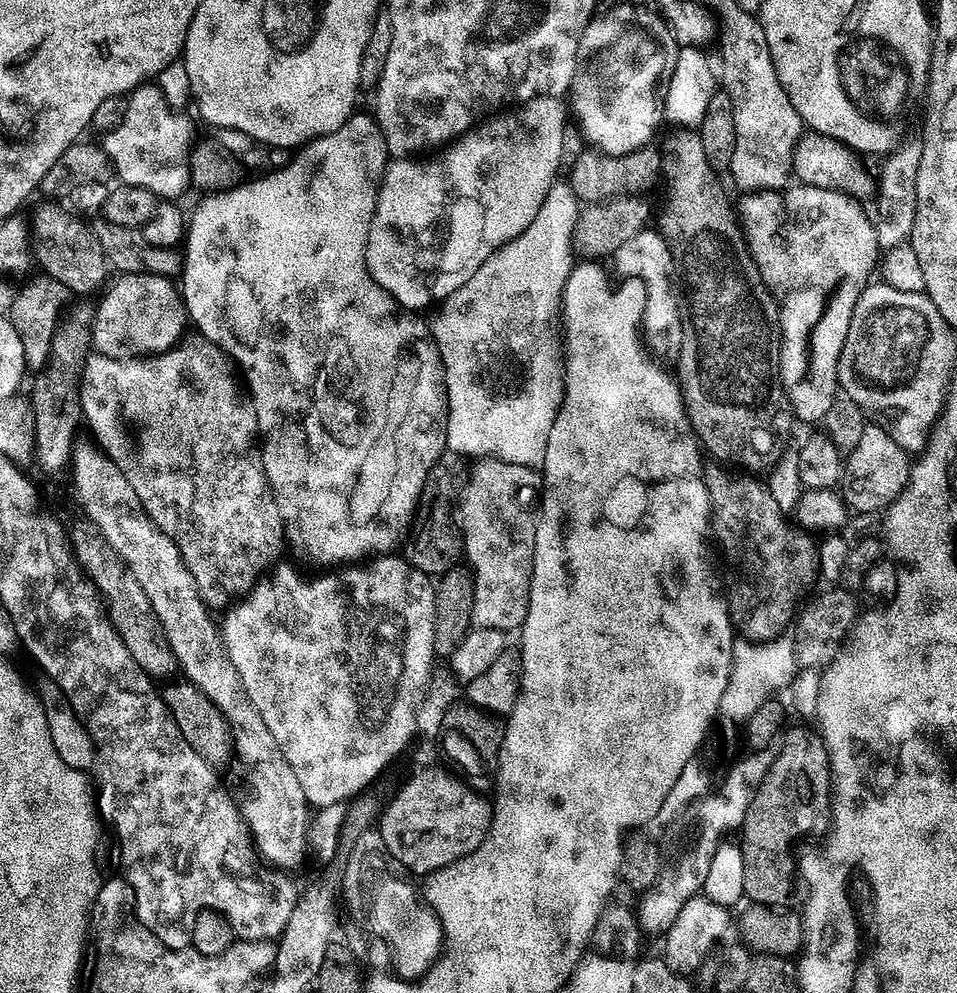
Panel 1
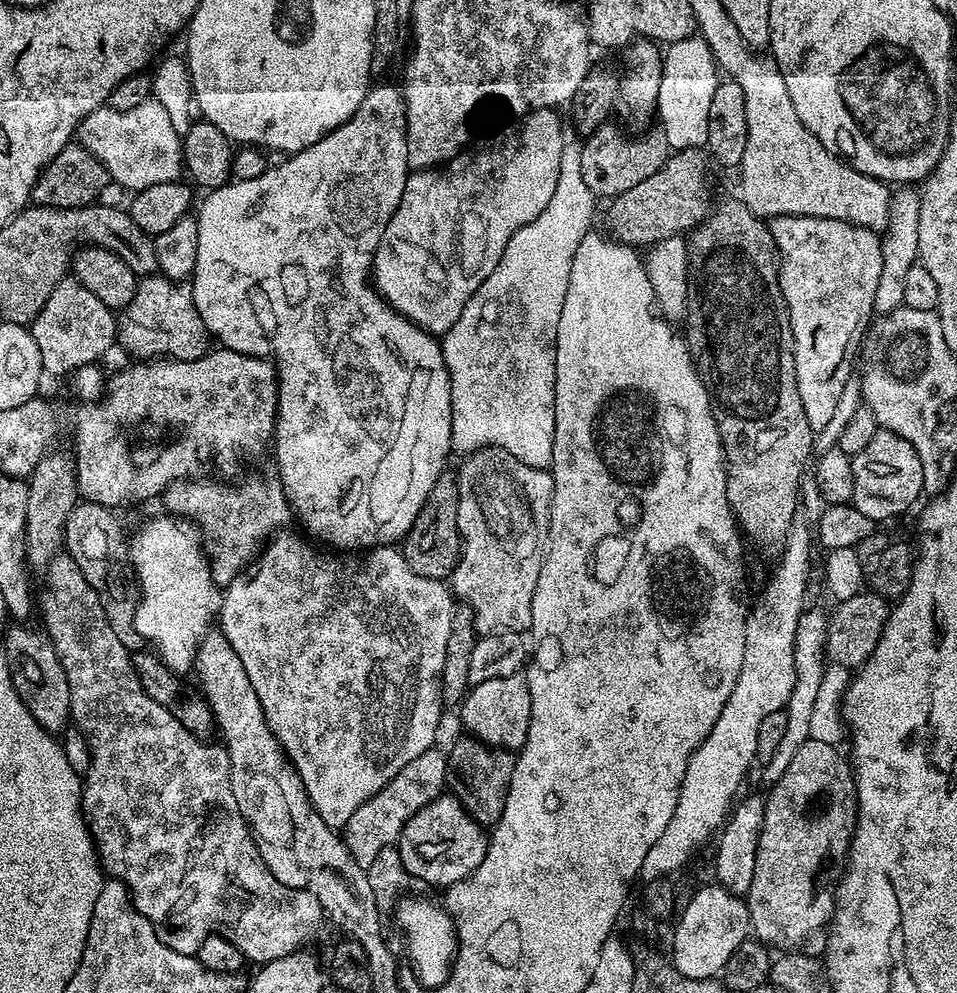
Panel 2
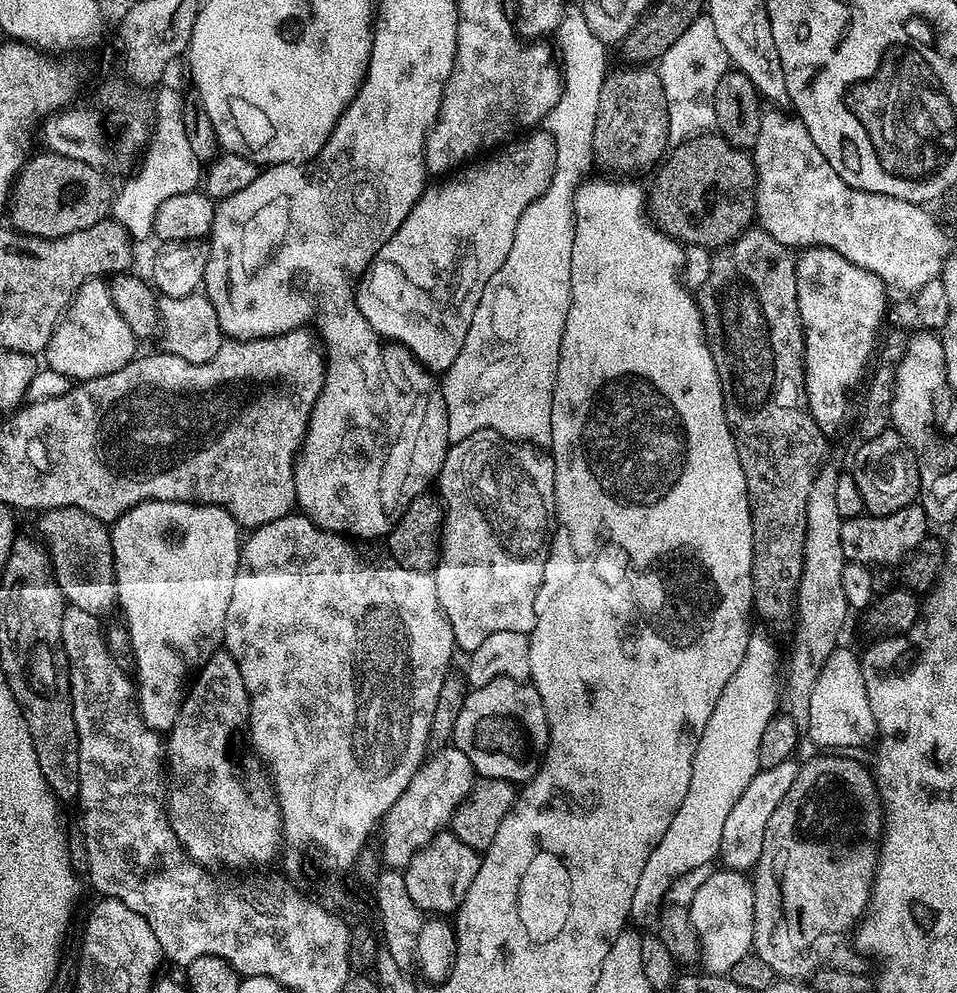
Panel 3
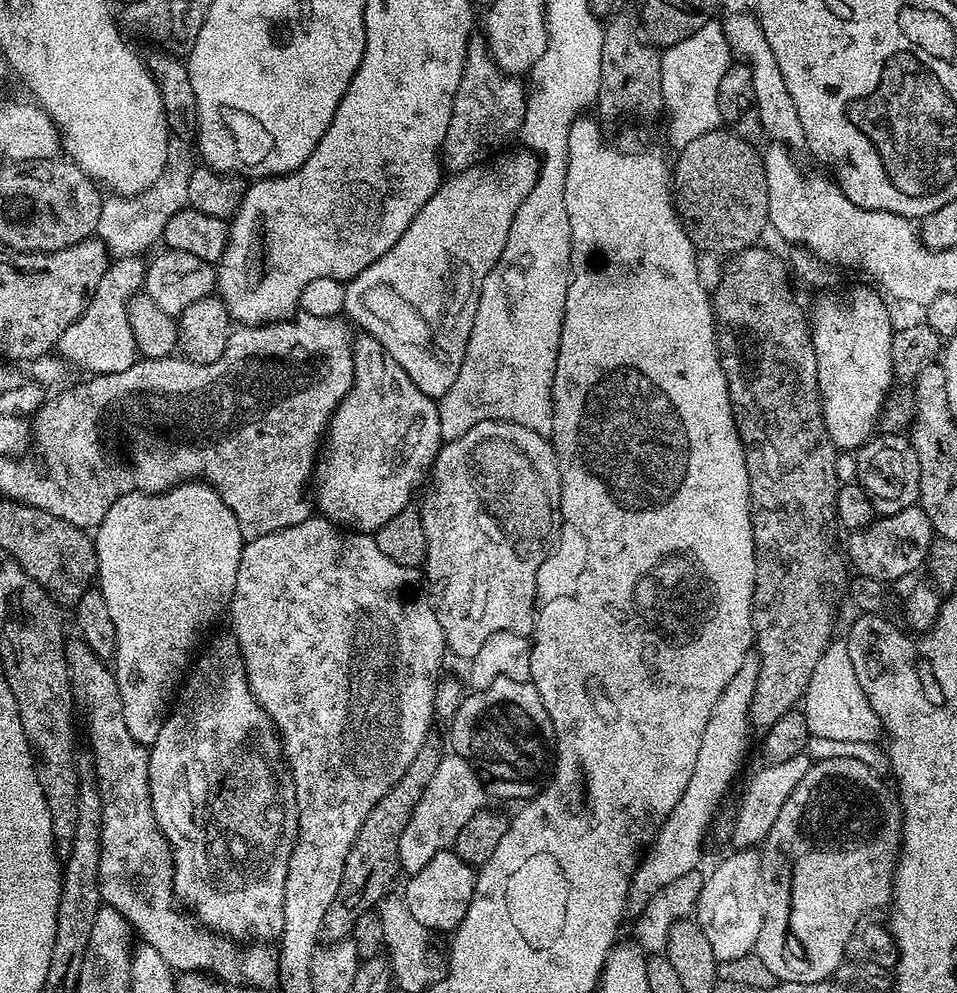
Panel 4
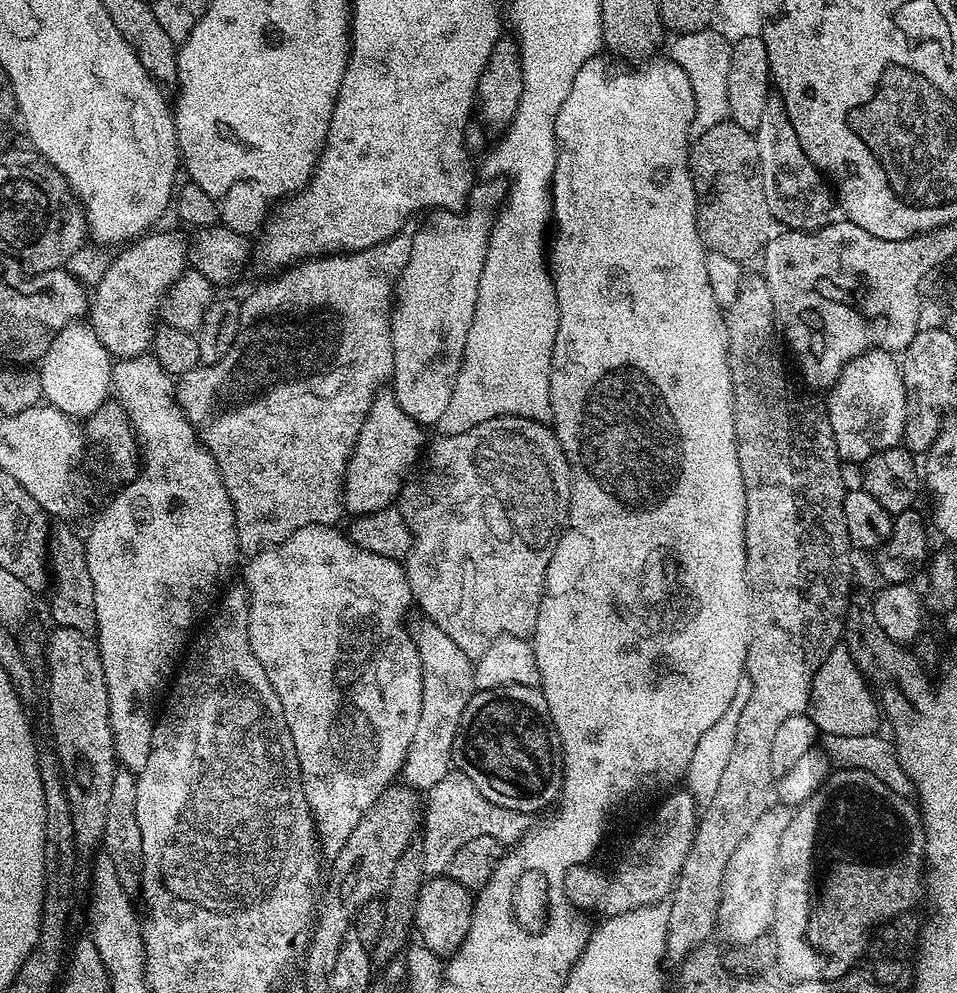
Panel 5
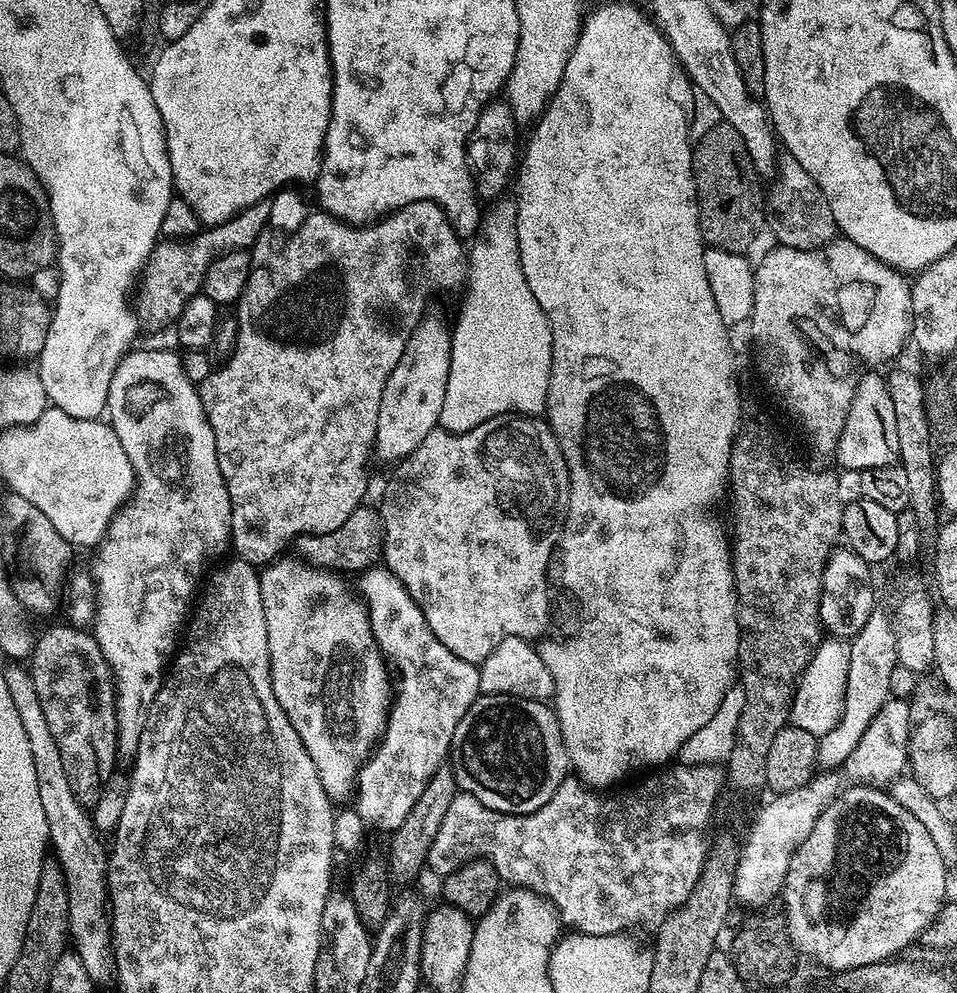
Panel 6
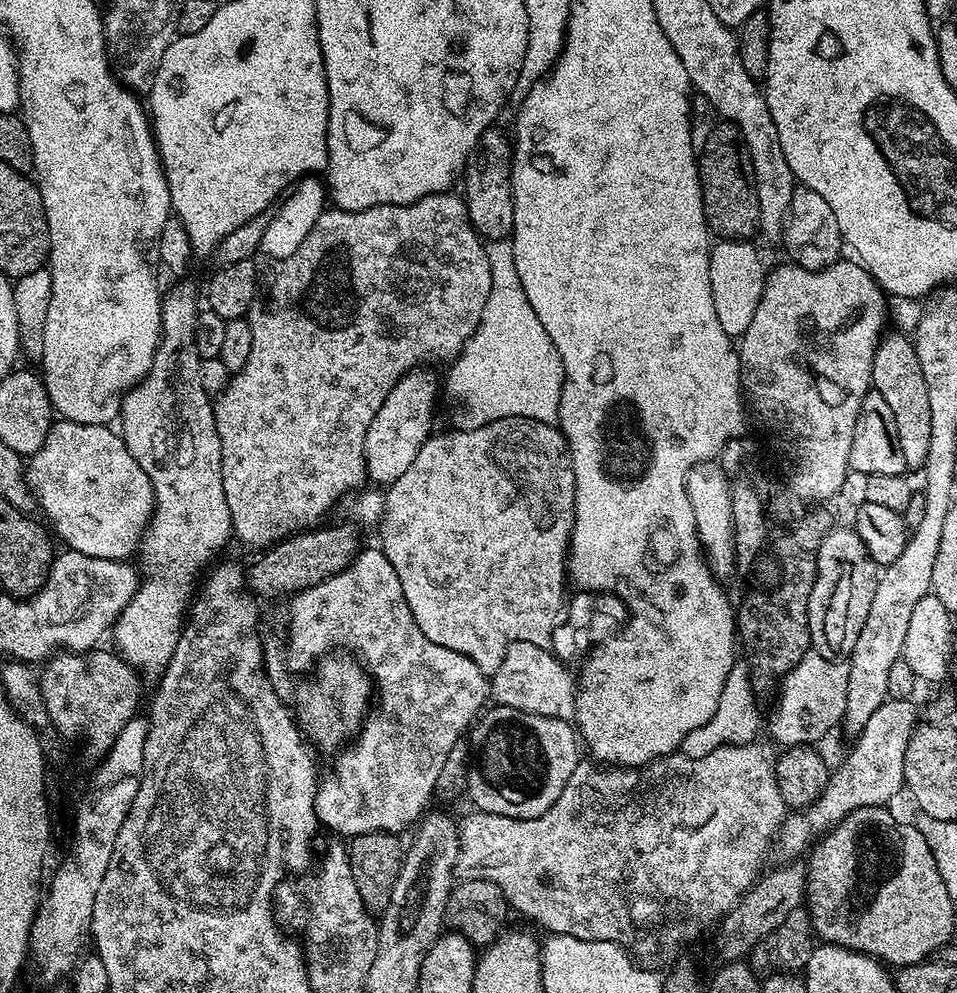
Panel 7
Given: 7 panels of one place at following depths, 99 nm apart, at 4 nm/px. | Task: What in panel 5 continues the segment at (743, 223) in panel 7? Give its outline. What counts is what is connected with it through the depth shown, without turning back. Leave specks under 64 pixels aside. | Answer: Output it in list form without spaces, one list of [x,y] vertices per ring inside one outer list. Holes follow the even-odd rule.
[[[725,119],[719,122],[702,137],[691,141],[688,169],[692,175],[696,195],[696,225],[705,249],[708,252],[726,254],[726,258],[734,258],[741,262],[747,262],[751,256],[759,257],[773,235],[774,221],[766,206],[766,194],[762,190],[755,135],[742,130],[742,126],[738,126],[733,120]]]

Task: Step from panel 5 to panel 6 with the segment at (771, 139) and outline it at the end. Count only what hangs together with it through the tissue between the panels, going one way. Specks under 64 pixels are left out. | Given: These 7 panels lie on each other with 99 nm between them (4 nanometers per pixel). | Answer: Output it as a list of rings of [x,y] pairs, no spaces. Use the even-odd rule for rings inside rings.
[[[784,154],[779,157],[778,171],[766,192],[766,224],[776,235],[775,243],[785,248],[814,250],[837,239],[838,229],[830,202],[822,194],[818,182],[798,166],[794,157]]]

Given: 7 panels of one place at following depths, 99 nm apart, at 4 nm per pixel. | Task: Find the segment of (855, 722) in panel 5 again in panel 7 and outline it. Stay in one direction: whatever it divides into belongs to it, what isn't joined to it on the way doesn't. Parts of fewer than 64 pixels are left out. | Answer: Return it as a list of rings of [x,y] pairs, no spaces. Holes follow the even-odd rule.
[[[805,654],[782,678],[784,693],[780,696],[780,705],[773,710],[768,722],[766,720],[766,732],[768,728],[771,739],[780,746],[811,745],[816,742],[812,740],[822,739],[844,719],[847,681],[848,666],[843,659]]]

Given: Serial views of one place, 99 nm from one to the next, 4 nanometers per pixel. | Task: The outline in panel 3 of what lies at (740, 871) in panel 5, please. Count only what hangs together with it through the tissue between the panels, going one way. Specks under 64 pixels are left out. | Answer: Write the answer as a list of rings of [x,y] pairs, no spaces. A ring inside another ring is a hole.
[[[714,870],[710,878],[694,894],[692,903],[688,905],[688,913],[696,931],[699,963],[704,963],[703,971],[708,974],[728,974],[742,958],[753,951],[752,939],[754,938],[754,890],[751,879],[743,872],[731,870]]]

